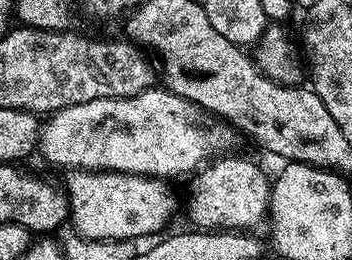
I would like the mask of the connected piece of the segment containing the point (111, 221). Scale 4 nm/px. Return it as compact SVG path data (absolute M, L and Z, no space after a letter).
M72 169L67 178L65 193L69 203L69 222L75 225L74 233L80 238L88 239L93 242L126 242L128 240L138 240L137 238L147 238L150 234L155 234L158 230L163 230L167 226L167 221L175 214L175 194L170 190L168 183L162 178L149 178L146 174L113 174L110 172L96 172L94 170Z

